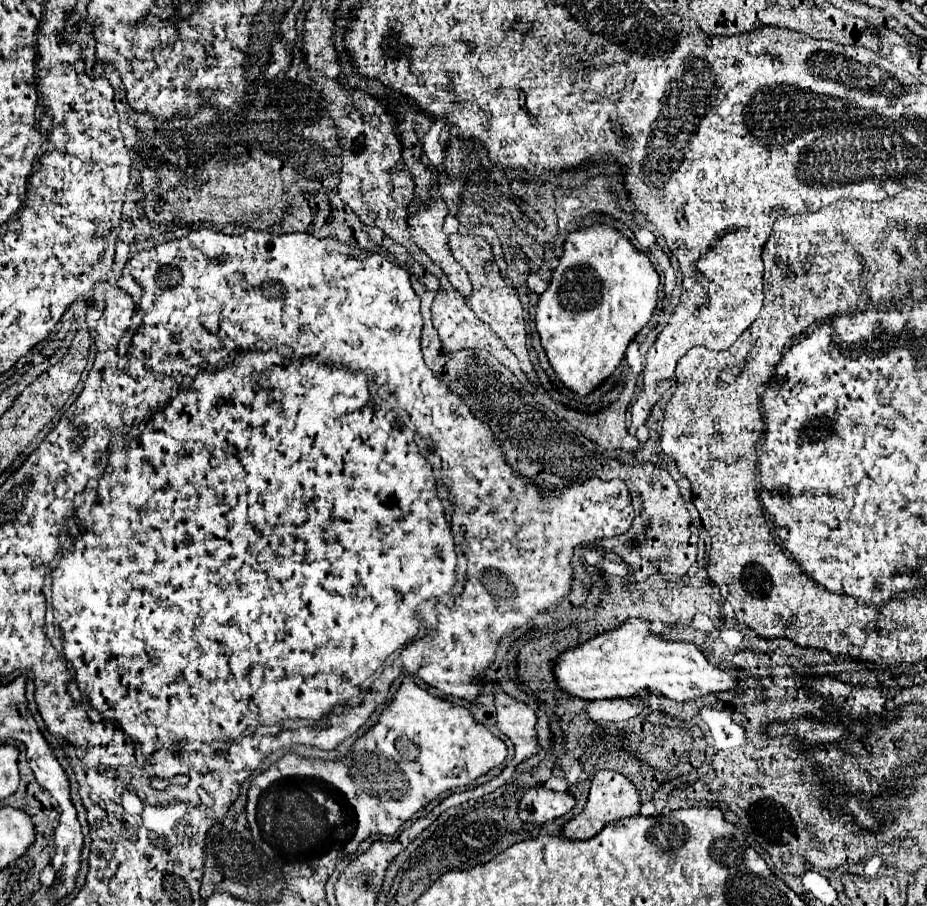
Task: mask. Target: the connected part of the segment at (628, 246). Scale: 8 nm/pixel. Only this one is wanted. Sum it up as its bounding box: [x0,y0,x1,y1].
[535,222,659,396]

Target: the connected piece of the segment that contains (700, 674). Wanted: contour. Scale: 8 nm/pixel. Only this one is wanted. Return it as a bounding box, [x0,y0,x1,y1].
[553,618,737,700]

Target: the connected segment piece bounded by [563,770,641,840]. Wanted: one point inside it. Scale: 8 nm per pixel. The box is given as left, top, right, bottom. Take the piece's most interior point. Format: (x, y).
(611, 796)

